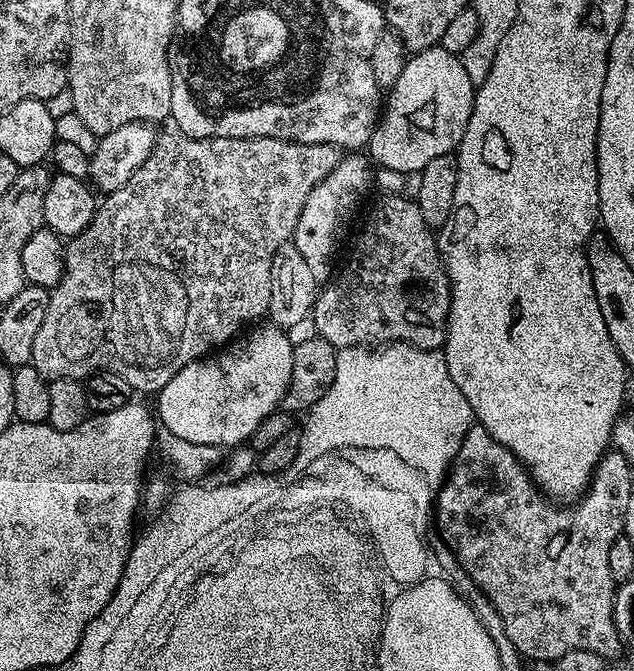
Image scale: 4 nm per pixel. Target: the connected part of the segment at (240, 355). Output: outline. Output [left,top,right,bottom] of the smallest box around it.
[154,322,294,450]

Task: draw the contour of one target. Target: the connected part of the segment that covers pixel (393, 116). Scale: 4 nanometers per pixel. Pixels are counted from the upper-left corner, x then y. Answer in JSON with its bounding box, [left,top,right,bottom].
[366,46,473,172]

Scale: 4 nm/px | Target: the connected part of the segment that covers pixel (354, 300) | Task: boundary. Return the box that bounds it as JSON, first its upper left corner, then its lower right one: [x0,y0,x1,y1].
[311,195,452,350]

